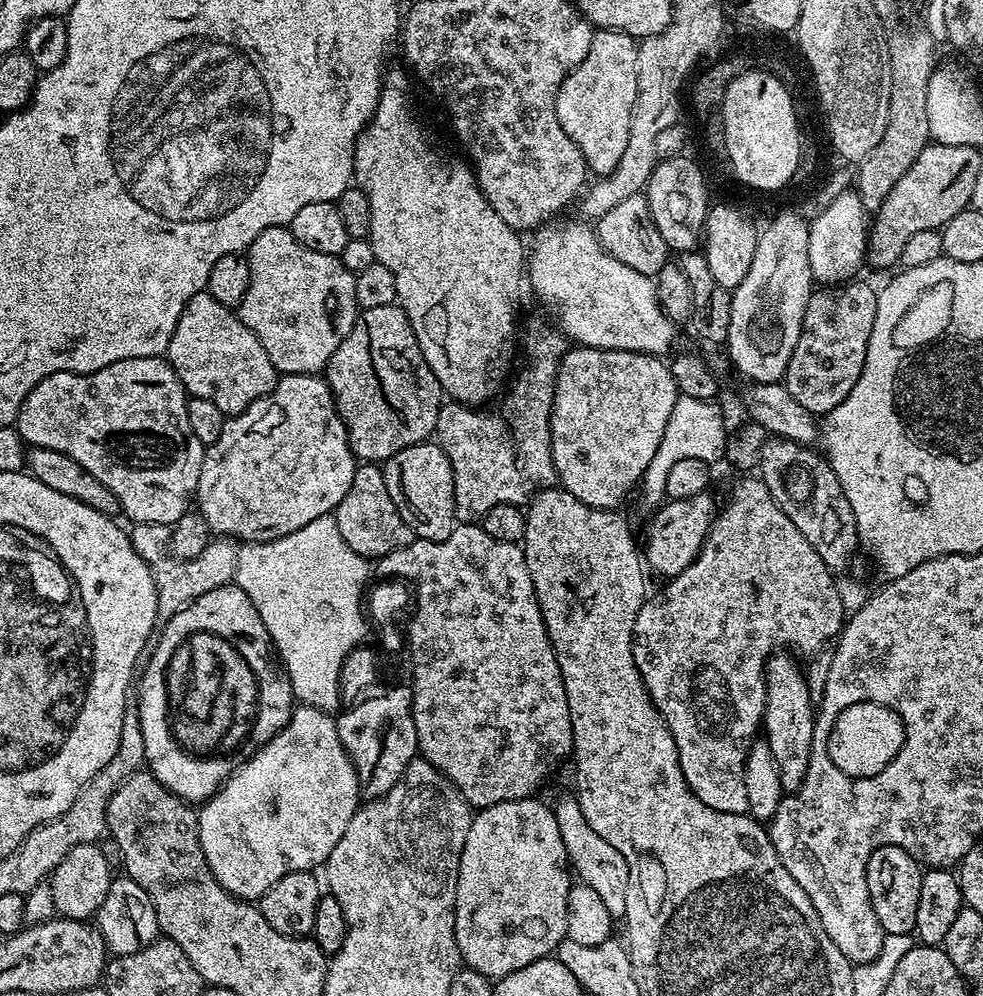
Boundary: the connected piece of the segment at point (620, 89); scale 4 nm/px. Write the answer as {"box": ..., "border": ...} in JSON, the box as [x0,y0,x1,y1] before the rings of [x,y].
{"box":[556,30,638,178],"border":[[[600,30],[590,42],[590,50],[582,62],[562,82],[556,99],[558,122],[562,122],[562,130],[570,134],[570,138],[582,150],[582,158],[586,158],[589,173],[599,178],[608,176],[622,162],[622,154],[626,151],[626,138],[630,138],[630,118],[634,110],[634,102],[638,94],[638,44],[625,32]]]}

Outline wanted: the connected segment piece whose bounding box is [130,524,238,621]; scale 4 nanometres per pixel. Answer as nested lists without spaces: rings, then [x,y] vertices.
[[[132,524],[130,528],[132,545],[152,572],[154,586],[158,594],[157,617],[161,621],[174,618],[186,606],[190,606],[202,594],[210,594],[210,590],[218,590],[224,584],[233,583],[236,574],[237,541],[231,538],[209,539],[206,550],[189,560],[180,560],[170,551],[172,529],[167,524]]]

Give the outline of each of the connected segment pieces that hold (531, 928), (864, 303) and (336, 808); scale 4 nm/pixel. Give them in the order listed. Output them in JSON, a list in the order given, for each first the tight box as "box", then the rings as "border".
[{"box":[455,797,572,980],"border":[[[535,797],[514,799],[479,809],[472,817],[459,860],[455,941],[458,942],[461,961],[491,980],[520,970],[530,962],[547,959],[567,937],[572,874],[556,813],[539,800]]]},{"box":[784,281,878,416],"border":[[[858,281],[822,286],[812,292],[803,315],[802,334],[784,372],[784,387],[815,416],[827,415],[849,396],[865,364],[878,292]]]},{"box":[198,704,361,902],"border":[[[300,704],[293,707],[292,719],[288,721],[288,725],[281,728],[278,734],[274,734],[274,738],[270,738],[270,742],[266,742],[266,746],[258,749],[241,768],[237,768],[214,795],[203,801],[198,812],[202,854],[214,874],[214,878],[218,878],[218,882],[231,896],[237,896],[240,900],[256,902],[259,901],[262,894],[266,894],[266,890],[270,890],[270,886],[274,886],[274,882],[278,882],[278,878],[286,878],[286,874],[294,874],[295,872],[310,872],[319,869],[319,864],[321,867],[334,850],[334,846],[338,846],[342,834],[346,834],[346,826],[350,826],[350,818],[354,818],[356,809],[360,807],[361,803],[360,779],[356,774],[355,766],[350,762],[350,758],[338,738],[335,719],[322,710],[314,710],[310,706]]]}]

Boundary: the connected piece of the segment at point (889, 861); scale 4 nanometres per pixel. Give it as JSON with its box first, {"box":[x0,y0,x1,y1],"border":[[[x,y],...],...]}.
{"box":[866,846,925,936],"border":[[[882,846],[870,854],[870,862],[866,866],[866,886],[870,889],[870,902],[874,906],[874,914],[878,914],[878,922],[885,936],[902,934],[912,936],[918,922],[918,897],[922,891],[922,878],[925,869],[904,848],[898,846]]]}

